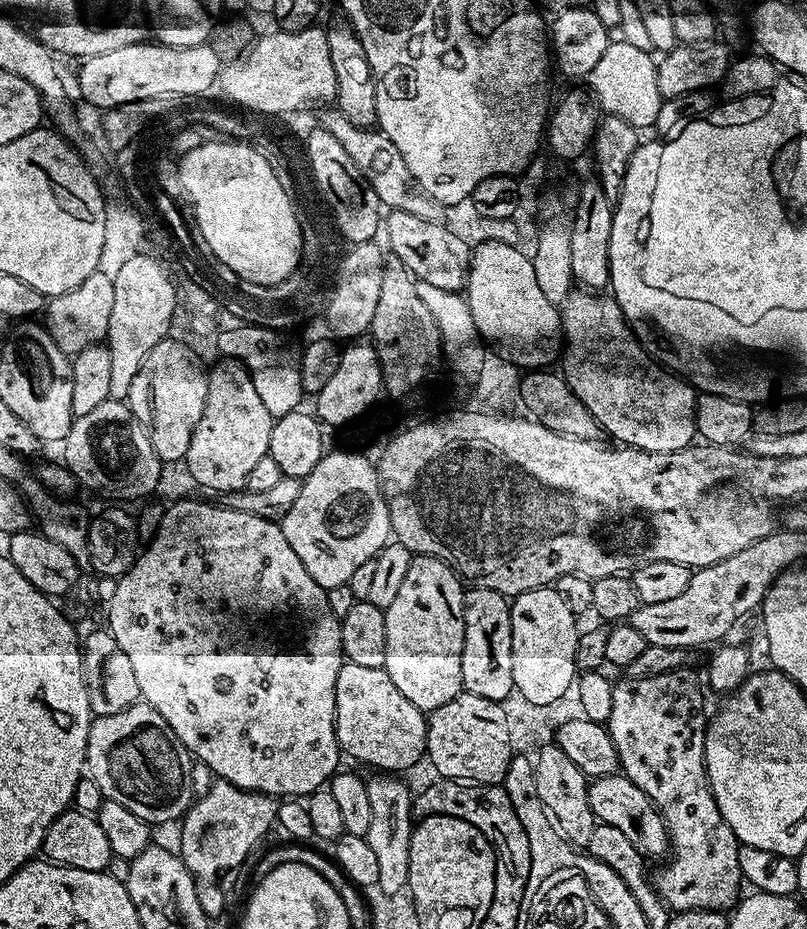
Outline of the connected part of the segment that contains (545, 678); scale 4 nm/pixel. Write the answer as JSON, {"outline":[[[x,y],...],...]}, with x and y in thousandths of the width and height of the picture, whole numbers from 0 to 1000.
{"outline":[[[684,631],[652,635],[633,647],[632,653],[634,657],[632,670],[634,671],[636,742],[644,745],[652,756],[662,756],[670,764],[678,763],[678,758],[689,758],[703,747],[704,740],[706,742],[710,740],[716,728],[713,710],[716,686],[715,660],[709,659],[706,652],[701,652],[701,648],[696,648],[696,639],[691,639]]]}

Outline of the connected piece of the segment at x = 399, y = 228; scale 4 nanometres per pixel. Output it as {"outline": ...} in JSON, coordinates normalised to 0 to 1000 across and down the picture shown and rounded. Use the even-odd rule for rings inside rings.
{"outline":[[[482,227],[478,233],[478,250],[485,274],[498,278],[498,282],[511,292],[512,297],[523,304],[533,304],[548,312],[574,315],[580,304],[580,283],[585,277],[582,267],[565,253],[558,252],[554,243],[545,237],[518,235],[514,230]]]}

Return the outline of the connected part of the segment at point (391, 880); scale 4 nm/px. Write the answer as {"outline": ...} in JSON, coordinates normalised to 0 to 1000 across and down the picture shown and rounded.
{"outline":[[[466,833],[462,840],[455,841],[456,854],[458,855],[458,893],[455,903],[458,906],[458,915],[463,915],[463,925],[468,927],[468,956],[478,962],[491,962],[502,959],[506,954],[508,941],[508,902],[513,890],[511,876],[512,854],[506,853],[503,845],[486,833]]]}

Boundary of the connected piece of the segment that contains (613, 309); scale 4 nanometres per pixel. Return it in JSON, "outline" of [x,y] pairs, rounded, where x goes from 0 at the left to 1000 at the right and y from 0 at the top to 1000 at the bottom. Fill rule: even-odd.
{"outline":[[[727,312],[705,314],[694,332],[694,352],[696,370],[700,370],[698,404],[711,424],[716,424],[721,437],[736,446],[745,462],[763,473],[760,475],[781,482],[794,482],[797,487],[834,487],[854,481],[864,473],[864,419],[851,408],[819,394],[804,380],[804,384],[798,380],[799,371],[783,356],[782,349],[757,318]]]}

